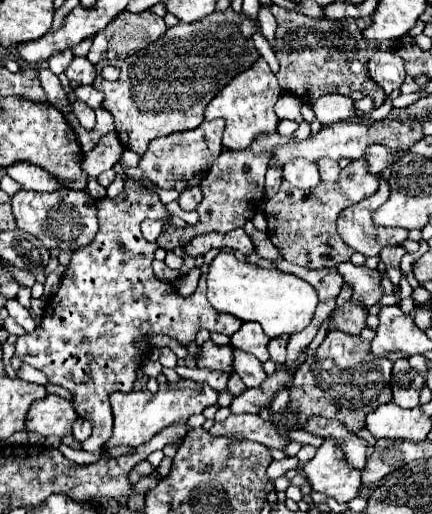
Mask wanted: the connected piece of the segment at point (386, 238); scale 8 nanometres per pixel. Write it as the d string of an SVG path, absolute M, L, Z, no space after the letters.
M378 174L380 188L374 196L360 200L340 212L338 234L356 252L364 256L378 256L384 246L398 246L408 238L408 230L382 228L372 220L372 212L378 210L390 196L390 184Z

